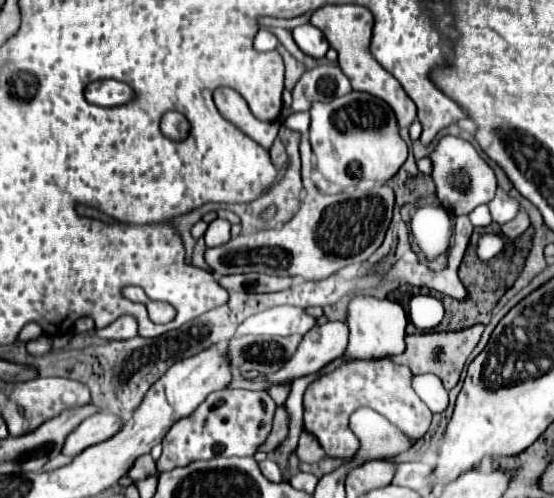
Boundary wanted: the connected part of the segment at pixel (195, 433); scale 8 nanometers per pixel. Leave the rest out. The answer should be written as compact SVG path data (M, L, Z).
M219 390L213 392L201 406L175 426L163 438L163 454L157 460L157 470L167 472L177 466L187 466L195 460L213 456L255 456L259 446L267 440L277 404L267 390Z

